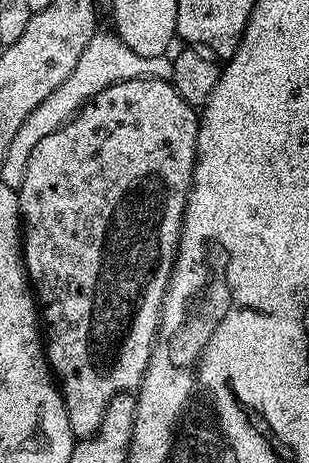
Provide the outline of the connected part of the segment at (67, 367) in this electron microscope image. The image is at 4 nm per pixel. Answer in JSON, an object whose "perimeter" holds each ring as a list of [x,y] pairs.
{"perimeter":[[[132,79],[103,89],[93,99],[83,104],[71,121],[67,121],[55,133],[43,137],[31,158],[27,160],[27,173],[23,173],[23,185],[17,196],[21,210],[23,228],[23,254],[25,271],[37,301],[40,318],[43,320],[43,346],[45,358],[61,388],[61,396],[67,409],[67,421],[78,440],[90,439],[99,429],[109,402],[116,395],[138,390],[145,376],[153,342],[157,339],[157,326],[161,324],[161,306],[169,288],[173,262],[177,260],[177,246],[181,240],[181,222],[187,205],[189,190],[193,184],[193,170],[197,160],[198,108],[192,107],[173,88],[167,79]]]}

